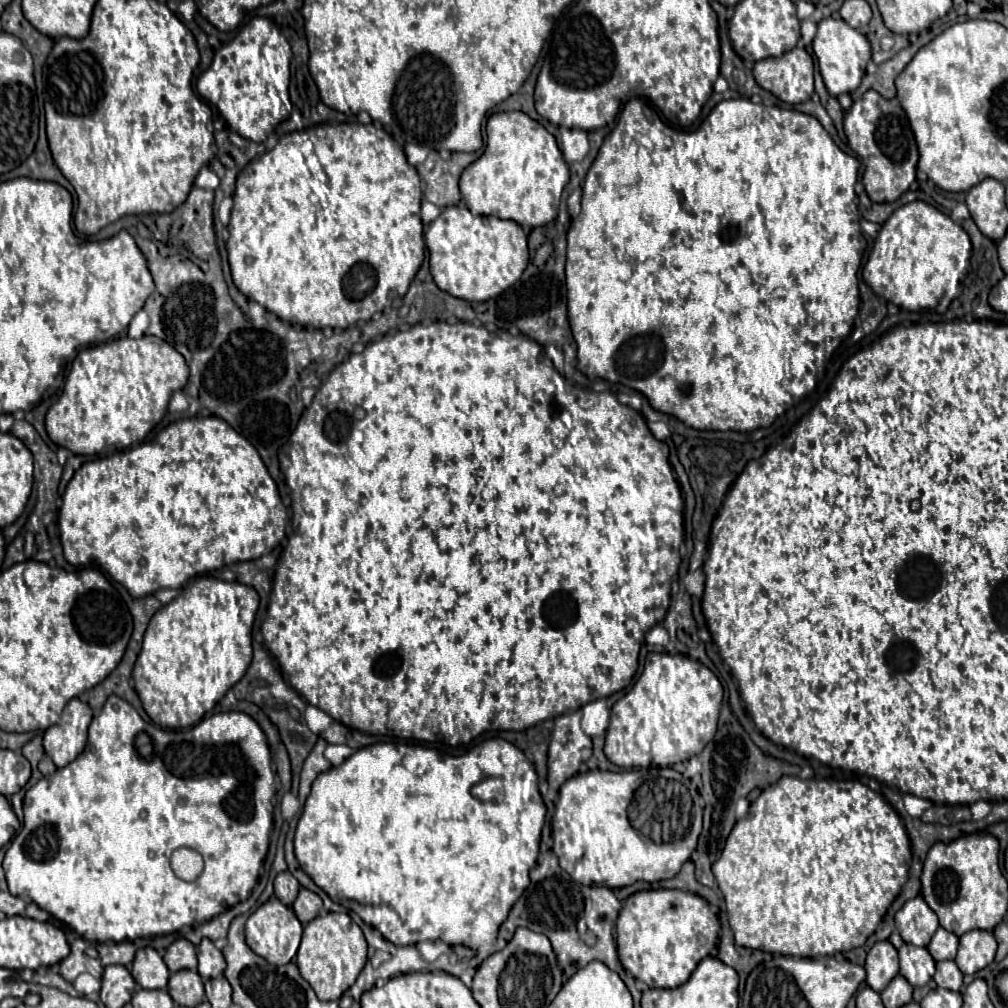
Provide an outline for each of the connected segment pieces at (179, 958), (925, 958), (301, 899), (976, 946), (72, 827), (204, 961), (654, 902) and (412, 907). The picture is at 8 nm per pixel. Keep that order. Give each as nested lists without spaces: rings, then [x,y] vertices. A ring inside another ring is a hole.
[[[178,939],[166,949],[164,961],[166,961],[170,973],[182,971],[182,969],[194,971],[196,969],[196,947],[186,939]]]
[[[902,945],[898,949],[899,974],[908,979],[912,987],[924,987],[934,975],[934,959],[924,947]]]
[[[302,887],[298,897],[296,897],[296,901],[294,901],[294,905],[292,905],[292,909],[294,909],[296,917],[300,919],[300,923],[306,925],[306,923],[310,923],[320,913],[322,899],[316,893],[312,893],[312,891]]]
[[[970,931],[960,937],[956,965],[964,975],[972,975],[994,961],[996,939],[990,931]]]
[[[110,695],[108,701],[104,703],[100,715],[96,715],[90,723],[90,741],[86,751],[74,759],[72,763],[68,763],[66,767],[58,769],[52,777],[42,777],[36,785],[32,785],[26,791],[24,797],[24,825],[20,829],[20,833],[12,839],[6,857],[4,857],[4,871],[6,871],[6,879],[8,879],[8,889],[12,895],[16,897],[30,897],[40,909],[48,911],[52,917],[56,917],[58,921],[66,923],[68,927],[72,927],[80,937],[88,939],[88,941],[132,941],[138,937],[154,937],[154,935],[168,935],[168,933],[176,933],[182,927],[194,925],[194,923],[202,923],[212,919],[214,915],[234,907],[240,901],[246,901],[248,895],[252,893],[252,887],[258,881],[260,875],[260,867],[262,861],[268,853],[268,843],[270,843],[270,832],[273,828],[273,805],[272,798],[274,796],[274,771],[272,771],[272,755],[270,755],[270,747],[266,741],[264,731],[258,727],[258,723],[246,715],[246,713],[238,713],[238,711],[228,711],[228,713],[216,713],[212,717],[202,719],[200,723],[196,723],[190,729],[162,729],[156,727],[154,723],[146,723],[138,711],[126,703],[124,699]],[[178,847],[190,847],[196,849],[198,853],[204,855],[204,871],[202,875],[188,883],[184,879],[178,879],[174,875],[174,871],[170,869],[170,855],[174,849]]]
[[[202,939],[202,943],[198,945],[198,973],[200,973],[200,977],[204,981],[208,981],[208,979],[222,975],[224,969],[226,969],[226,961],[222,957],[222,951],[218,951],[210,939]]]
[[[670,889],[634,893],[624,901],[616,921],[620,963],[648,987],[674,989],[686,983],[696,965],[714,949],[718,931],[718,917],[698,895]]]
[[[494,737],[482,743],[476,743],[462,755],[448,755],[434,747],[422,745],[406,745],[406,743],[376,743],[358,749],[352,753],[342,765],[332,767],[316,777],[312,783],[312,791],[306,799],[302,817],[296,827],[294,851],[300,867],[312,877],[312,881],[328,893],[328,897],[336,903],[352,903],[358,907],[358,915],[364,923],[376,927],[388,941],[394,945],[416,945],[420,941],[442,941],[448,945],[464,945],[470,949],[486,949],[496,943],[498,929],[506,921],[510,909],[516,899],[526,891],[530,883],[530,867],[534,867],[538,849],[540,849],[540,833],[544,825],[546,807],[540,797],[538,775],[532,763],[524,757],[524,753],[512,743]]]

